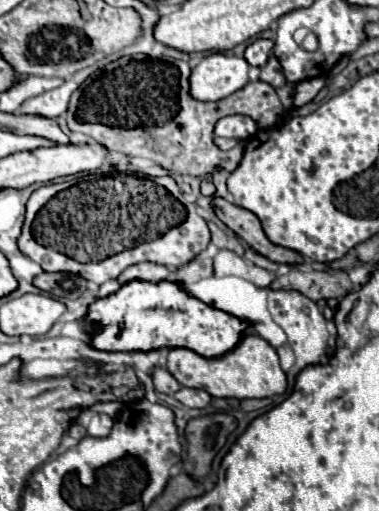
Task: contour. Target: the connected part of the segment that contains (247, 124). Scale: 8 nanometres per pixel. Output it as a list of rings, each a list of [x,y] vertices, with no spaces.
[[[225,116],[215,124],[215,136],[247,140],[255,134],[255,122],[247,116]]]

